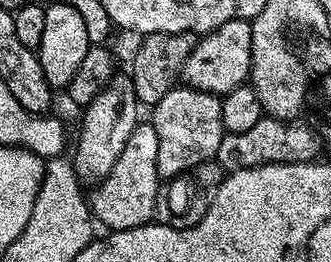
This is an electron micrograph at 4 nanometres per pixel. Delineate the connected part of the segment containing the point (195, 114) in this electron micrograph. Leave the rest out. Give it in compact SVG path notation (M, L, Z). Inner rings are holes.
M174 86L157 104L151 105L150 123L158 136L156 165L161 181L173 180L175 176L190 172L200 164L207 164L215 157L225 136L220 101L221 97L197 88Z

